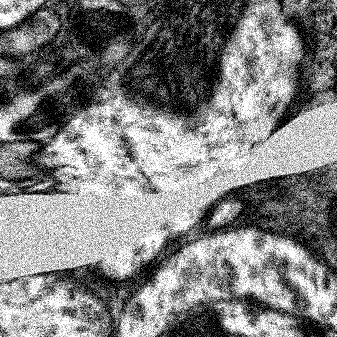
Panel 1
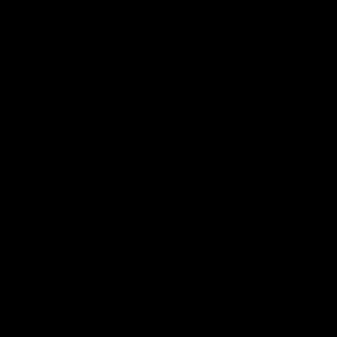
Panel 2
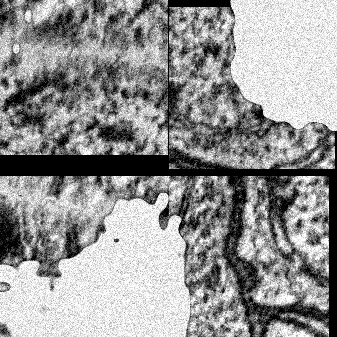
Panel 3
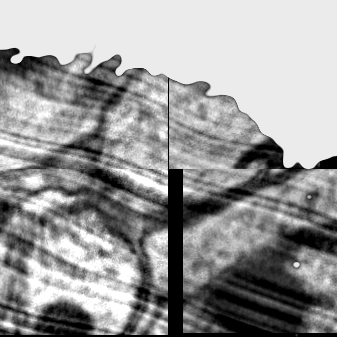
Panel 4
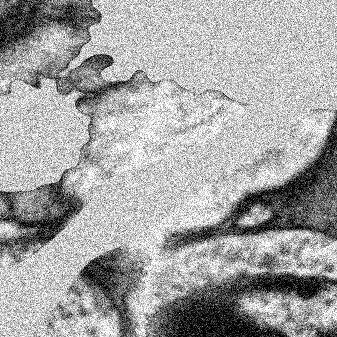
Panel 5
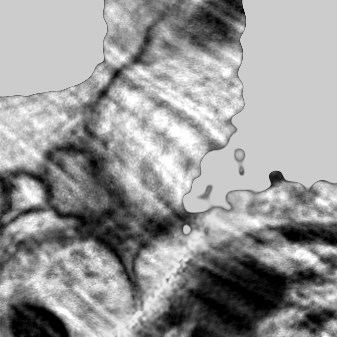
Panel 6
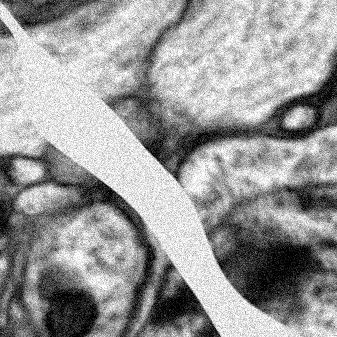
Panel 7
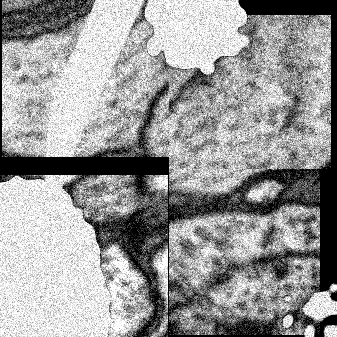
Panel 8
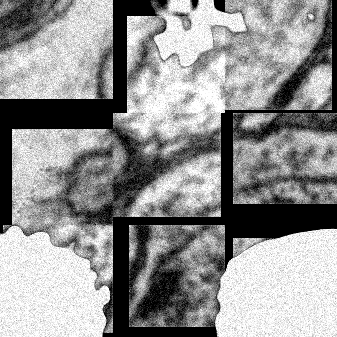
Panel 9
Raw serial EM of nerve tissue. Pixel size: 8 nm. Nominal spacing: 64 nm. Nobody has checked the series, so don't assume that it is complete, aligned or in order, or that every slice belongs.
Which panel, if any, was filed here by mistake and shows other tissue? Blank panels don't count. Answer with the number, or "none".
3

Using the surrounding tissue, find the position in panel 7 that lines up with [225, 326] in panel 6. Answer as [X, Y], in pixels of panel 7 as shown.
[271, 292]

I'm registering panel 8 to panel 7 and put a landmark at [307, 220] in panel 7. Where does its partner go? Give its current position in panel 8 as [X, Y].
[281, 290]

